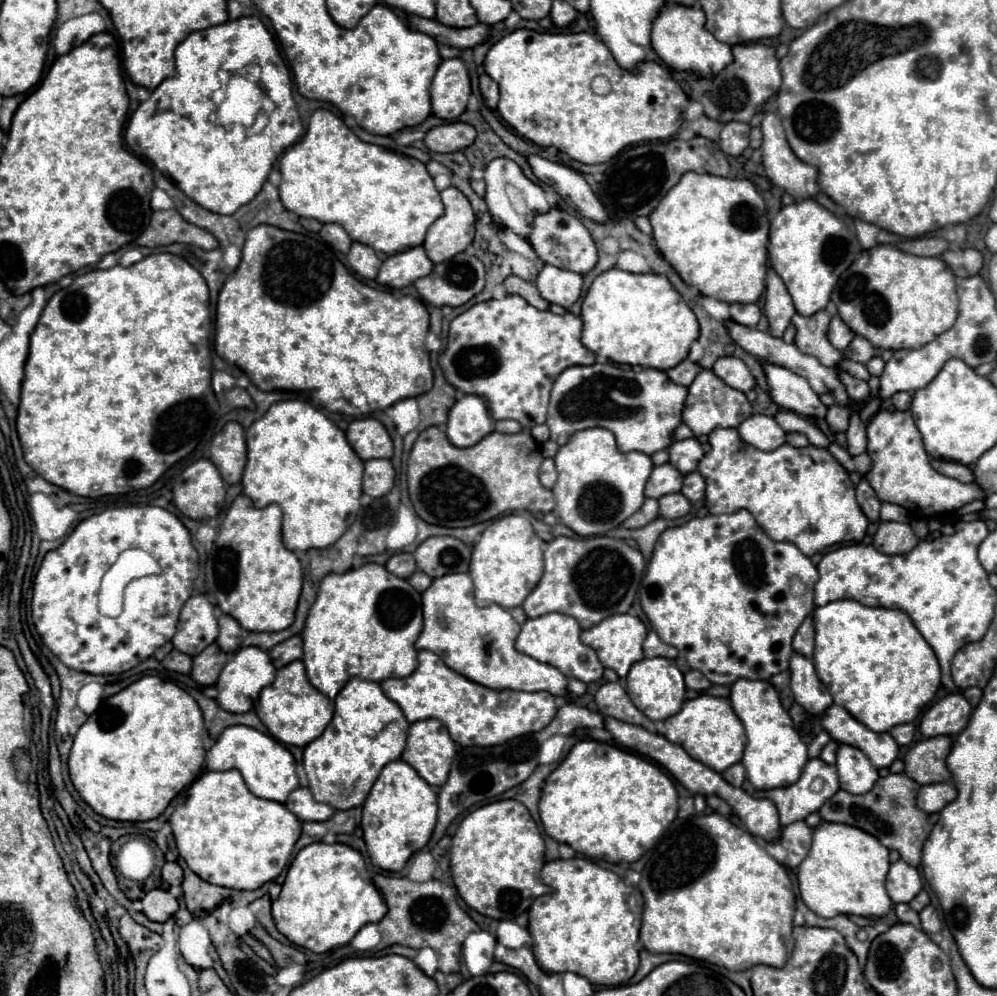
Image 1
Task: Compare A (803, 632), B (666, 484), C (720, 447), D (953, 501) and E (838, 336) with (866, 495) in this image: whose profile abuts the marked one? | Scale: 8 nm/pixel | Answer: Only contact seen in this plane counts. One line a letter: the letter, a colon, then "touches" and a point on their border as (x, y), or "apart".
A: apart
B: apart
C: touches (860, 506)
D: touches (873, 489)
E: apart

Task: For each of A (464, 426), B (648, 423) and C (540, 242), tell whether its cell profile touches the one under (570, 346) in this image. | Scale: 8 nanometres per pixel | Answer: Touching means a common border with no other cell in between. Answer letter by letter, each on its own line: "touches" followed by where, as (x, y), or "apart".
A: touches (483, 401)
B: touches (556, 378)
C: apart

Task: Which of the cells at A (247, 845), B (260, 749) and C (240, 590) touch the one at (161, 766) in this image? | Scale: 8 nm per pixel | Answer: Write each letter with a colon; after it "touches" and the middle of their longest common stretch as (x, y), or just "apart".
A: touches (192, 783)
B: touches (204, 760)
C: apart

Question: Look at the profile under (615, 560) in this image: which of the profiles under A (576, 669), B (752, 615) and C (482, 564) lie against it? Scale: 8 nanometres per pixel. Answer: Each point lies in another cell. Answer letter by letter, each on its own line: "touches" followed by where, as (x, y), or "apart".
A: touches (559, 612)
B: touches (640, 581)
C: touches (540, 577)

